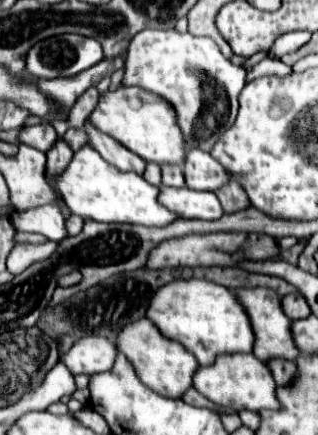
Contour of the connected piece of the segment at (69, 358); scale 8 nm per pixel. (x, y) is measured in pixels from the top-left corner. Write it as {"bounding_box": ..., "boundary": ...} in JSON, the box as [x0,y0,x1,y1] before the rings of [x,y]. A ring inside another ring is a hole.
{"bounding_box":[66,337,118,375],"boundary":[[[82,337],[80,341],[74,343],[70,351],[66,351],[66,365],[68,369],[78,375],[78,373],[102,373],[110,371],[114,367],[114,359],[118,355],[118,347],[114,341],[106,337]]]}

